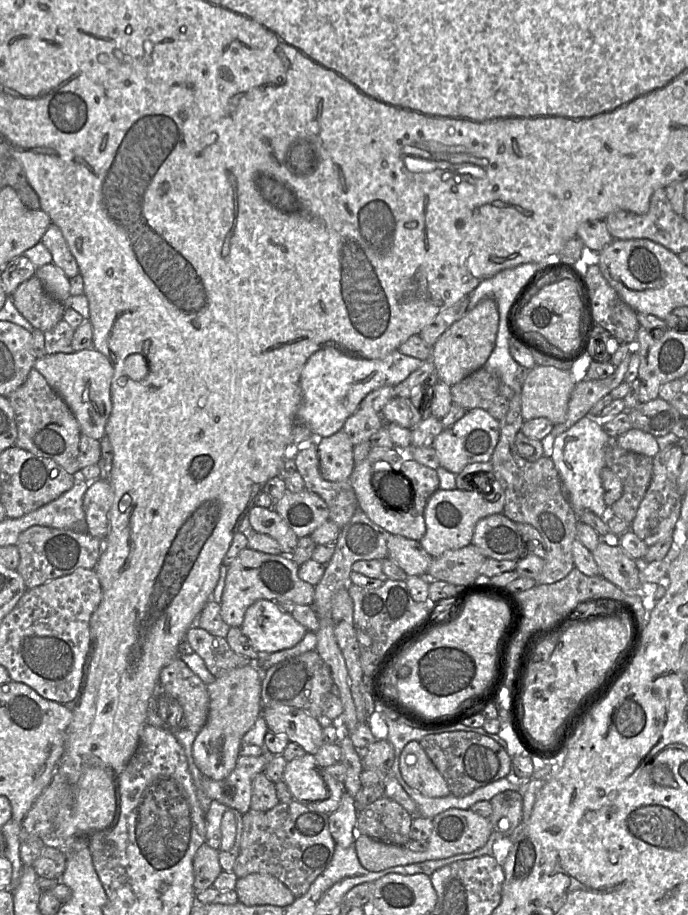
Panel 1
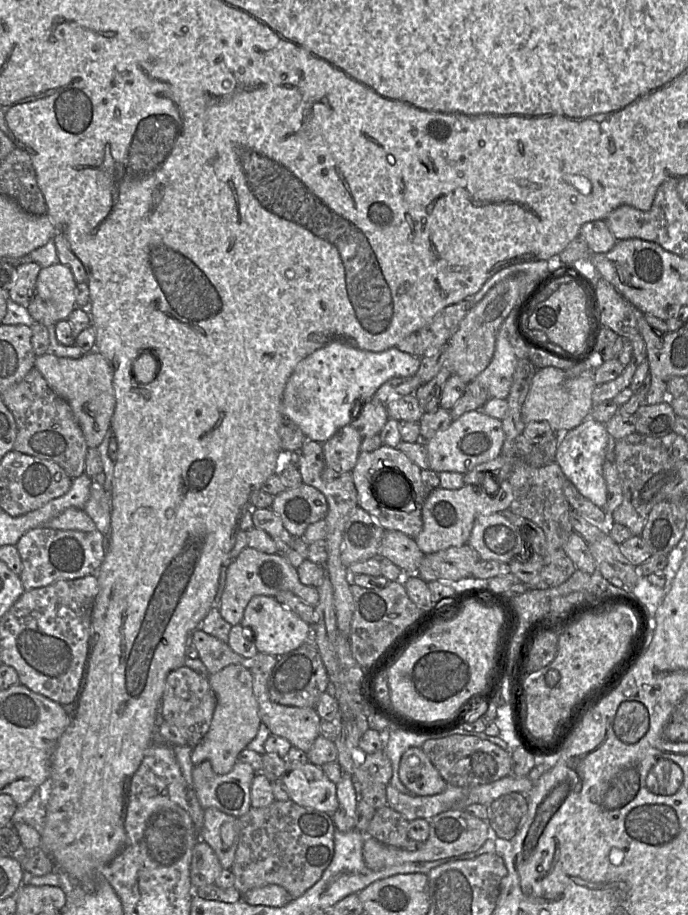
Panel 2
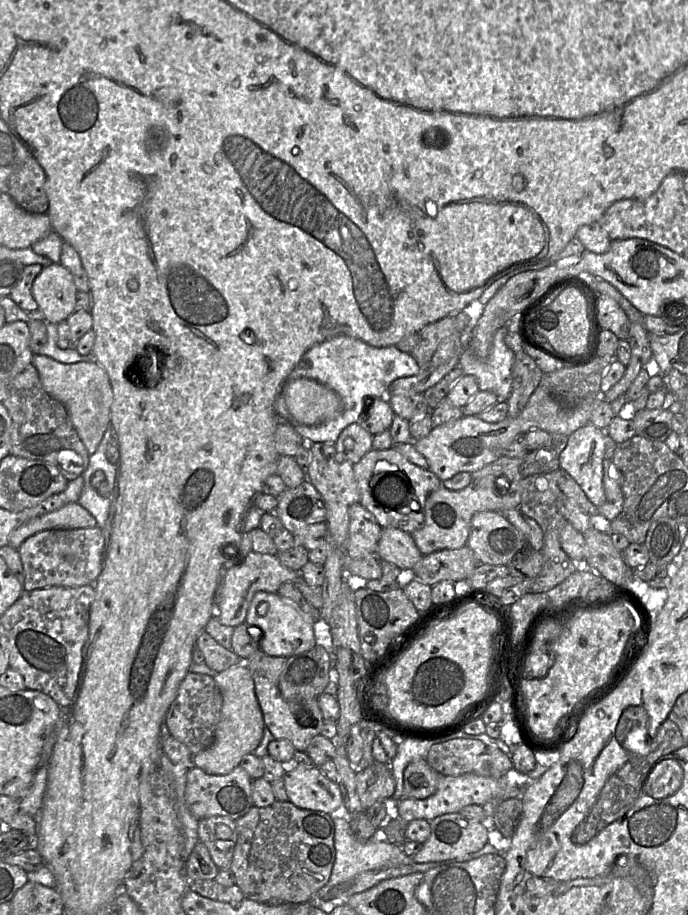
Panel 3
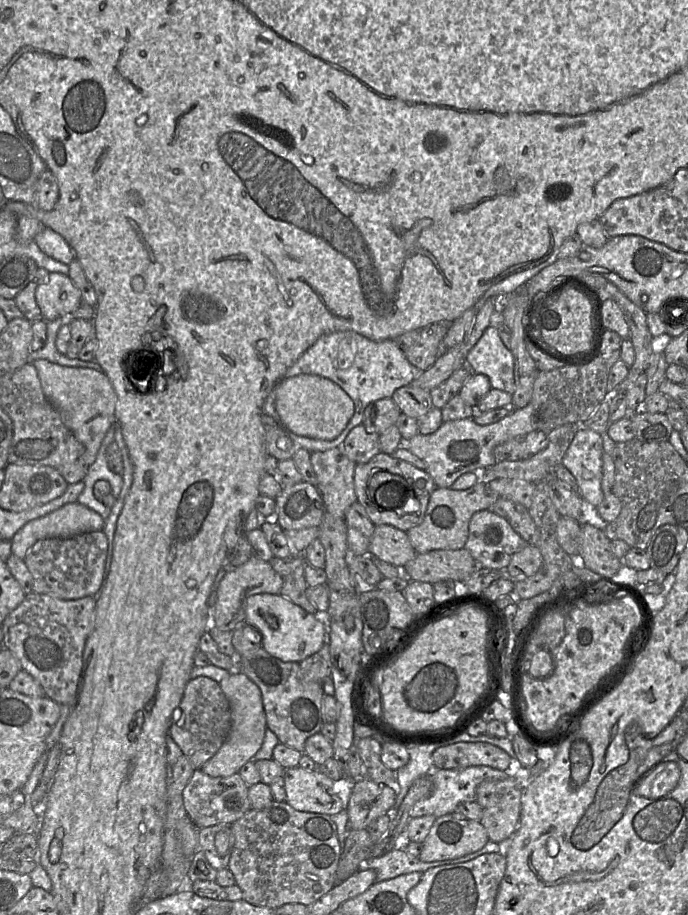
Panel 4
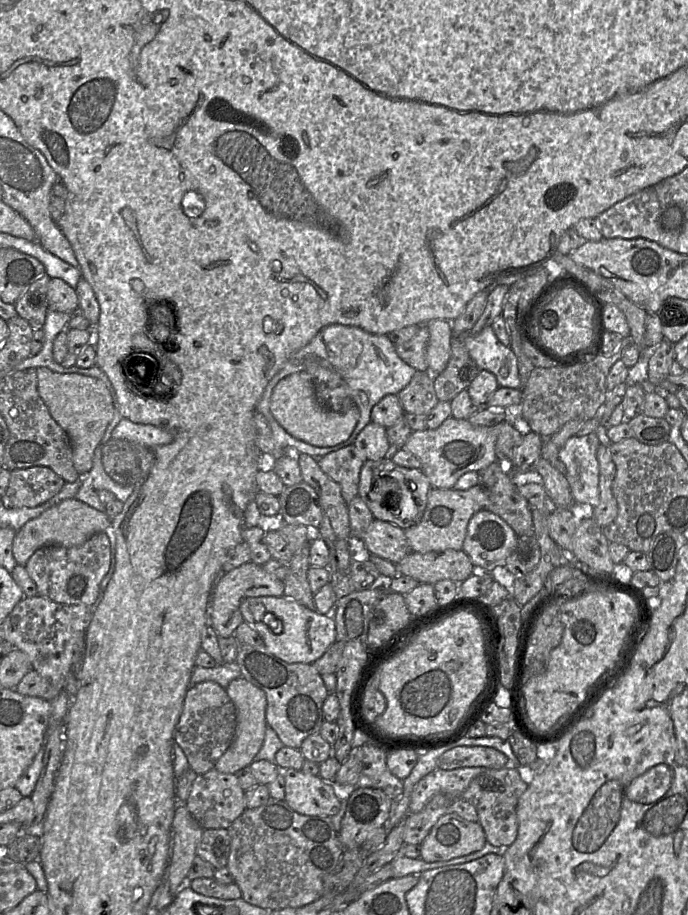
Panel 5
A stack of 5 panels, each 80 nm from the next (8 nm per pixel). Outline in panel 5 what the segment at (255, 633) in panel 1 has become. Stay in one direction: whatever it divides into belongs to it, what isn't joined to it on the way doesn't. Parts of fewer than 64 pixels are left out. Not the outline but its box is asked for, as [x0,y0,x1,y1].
[240,597,335,664]

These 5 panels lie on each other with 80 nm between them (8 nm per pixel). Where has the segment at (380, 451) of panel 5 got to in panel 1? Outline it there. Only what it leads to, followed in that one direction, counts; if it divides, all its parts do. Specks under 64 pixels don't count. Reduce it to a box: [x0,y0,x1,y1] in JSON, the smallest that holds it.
[316,429,355,482]

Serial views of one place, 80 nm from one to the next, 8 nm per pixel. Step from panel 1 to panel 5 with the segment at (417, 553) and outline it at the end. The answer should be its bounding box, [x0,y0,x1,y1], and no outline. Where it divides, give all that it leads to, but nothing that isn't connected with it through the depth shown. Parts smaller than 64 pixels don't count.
[361,519,411,564]

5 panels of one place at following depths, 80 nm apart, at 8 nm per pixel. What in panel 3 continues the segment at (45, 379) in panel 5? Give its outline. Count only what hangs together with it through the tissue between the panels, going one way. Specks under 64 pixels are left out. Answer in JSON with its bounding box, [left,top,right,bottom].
[32,355,113,453]

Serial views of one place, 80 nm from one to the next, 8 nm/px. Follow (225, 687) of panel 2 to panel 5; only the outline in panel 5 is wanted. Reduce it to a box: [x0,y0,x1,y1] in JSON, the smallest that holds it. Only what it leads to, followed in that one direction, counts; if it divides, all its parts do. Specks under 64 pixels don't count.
[214,677,267,774]

